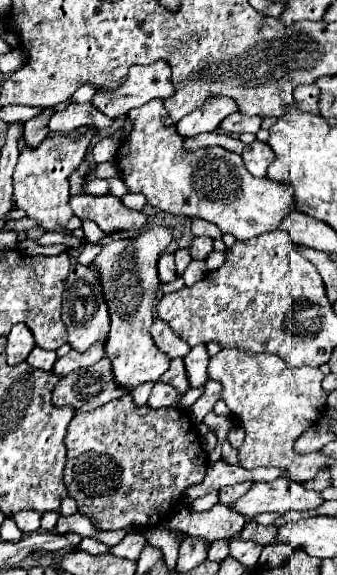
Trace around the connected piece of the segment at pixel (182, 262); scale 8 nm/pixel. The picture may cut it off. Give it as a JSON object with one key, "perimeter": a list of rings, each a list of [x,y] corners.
{"perimeter":[[[180,249],[180,251],[176,251],[176,253],[174,253],[174,257],[176,257],[176,271],[178,271],[178,277],[182,277],[184,269],[186,269],[186,267],[188,267],[188,263],[192,261],[192,257],[190,257],[188,249]]]}

